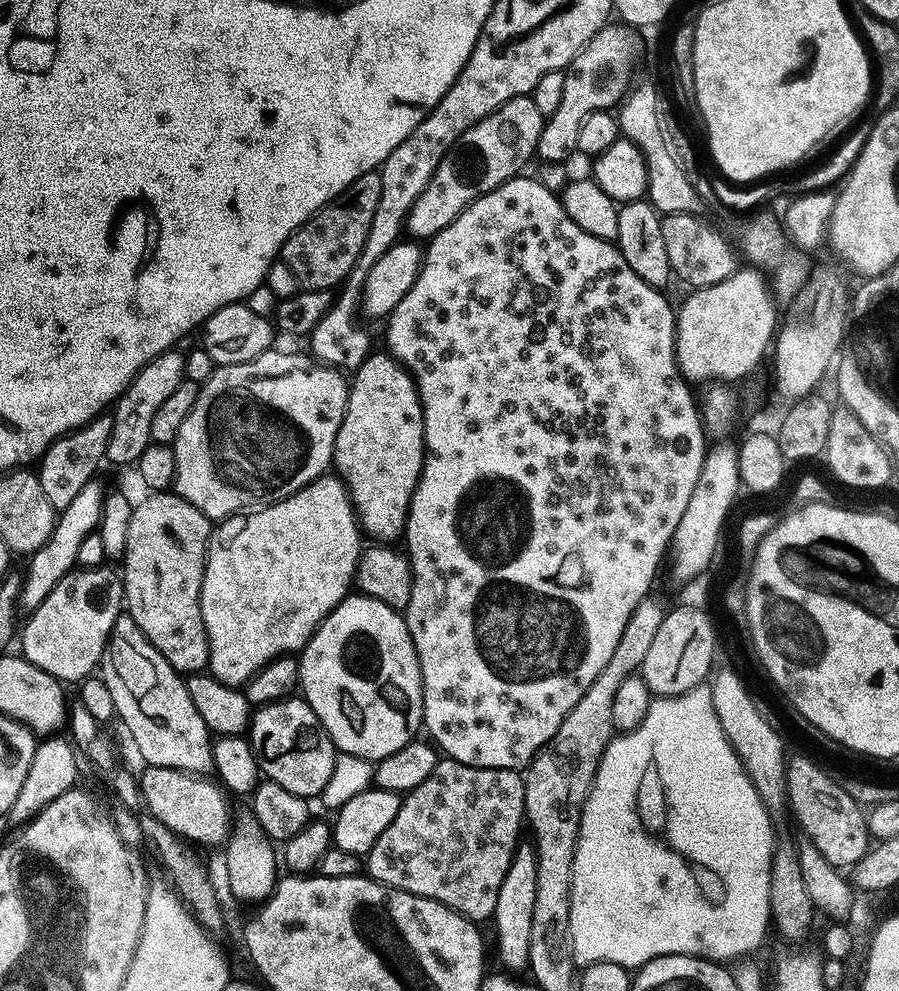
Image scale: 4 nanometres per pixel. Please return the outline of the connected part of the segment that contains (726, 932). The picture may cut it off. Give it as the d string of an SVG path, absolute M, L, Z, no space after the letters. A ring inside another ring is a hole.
M708 686L695 688L684 696L660 698L652 705L647 718L634 732L620 734L609 744L600 763L596 781L592 783L592 794L584 807L580 823L580 841L576 847L574 882L570 905L570 948L577 965L617 964L629 970L639 970L651 960L663 956L698 956L713 962L739 961L753 955L752 951L768 936L772 918L772 820L767 808L756 794L752 779L748 777L732 743L718 722L714 710L712 689Z

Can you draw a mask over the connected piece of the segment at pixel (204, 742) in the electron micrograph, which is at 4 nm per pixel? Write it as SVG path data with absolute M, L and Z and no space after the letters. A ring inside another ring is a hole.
M121 614L118 622L114 622L114 630L108 639L102 661L104 684L108 687L108 696L120 715L126 731L132 735L136 748L140 751L143 762L149 768L165 768L178 770L191 776L207 777L216 771L216 754L214 751L214 736L208 731L206 722L202 722L202 714L194 707L194 698L190 698L190 690L185 677L162 658L162 654L142 634L138 622L127 614Z

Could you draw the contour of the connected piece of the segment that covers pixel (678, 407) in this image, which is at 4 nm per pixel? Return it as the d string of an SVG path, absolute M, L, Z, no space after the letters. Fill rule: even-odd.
M517 178L508 180L490 194L486 194L478 202L474 202L460 217L442 234L435 236L427 245L424 253L424 265L418 274L418 282L414 282L414 290L402 298L398 310L389 316L386 321L388 327L387 351L395 356L416 381L416 389L420 391L420 400L424 404L424 447L426 459L424 462L424 475L420 477L420 485L412 495L412 509L408 515L408 530L406 533L407 555L410 557L412 575L416 577L412 601L406 613L408 629L420 659L420 669L424 679L424 728L429 732L431 743L447 759L457 760L466 766L475 768L510 768L513 770L527 769L535 760L537 754L558 734L562 722L566 722L568 715L582 702L586 690L598 682L598 678L610 666L622 638L626 634L626 626L630 626L632 615L638 610L643 600L649 599L652 583L656 580L656 571L660 563L665 563L670 549L673 547L678 526L682 526L682 518L686 518L686 509L690 506L690 498L694 498L694 490L698 490L698 478L702 478L704 458L708 455L709 445L704 444L706 429L702 419L702 408L692 397L693 389L689 387L680 374L680 365L676 362L676 318L674 308L668 305L663 291L651 288L634 270L630 270L630 262L626 262L624 255L613 241L603 240L586 233L582 227L574 222L573 218L564 209L563 199L552 193L539 179L524 180ZM448 488L460 488L456 496L460 496L460 544L456 544L456 556L448 556ZM464 488L480 488L480 492L464 492Z

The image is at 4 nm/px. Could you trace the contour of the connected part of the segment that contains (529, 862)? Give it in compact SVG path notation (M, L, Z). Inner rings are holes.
M522 844L516 852L510 872L503 883L499 894L498 906L495 908L493 923L498 932L498 956L507 973L521 975L531 967L529 962L533 942L533 926L535 907L540 903L537 894L537 858L535 847Z

